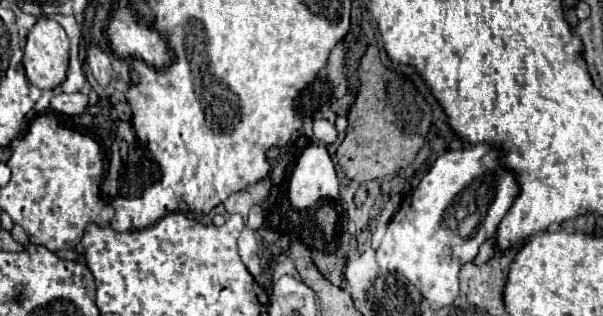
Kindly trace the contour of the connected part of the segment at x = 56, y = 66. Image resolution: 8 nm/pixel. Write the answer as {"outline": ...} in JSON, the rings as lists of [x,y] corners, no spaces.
{"outline":[[[38,17],[36,25],[28,31],[28,43],[24,47],[24,73],[26,79],[40,87],[40,89],[54,89],[66,79],[66,69],[69,64],[70,39],[66,37],[66,31],[62,25],[58,25],[54,19]]]}

